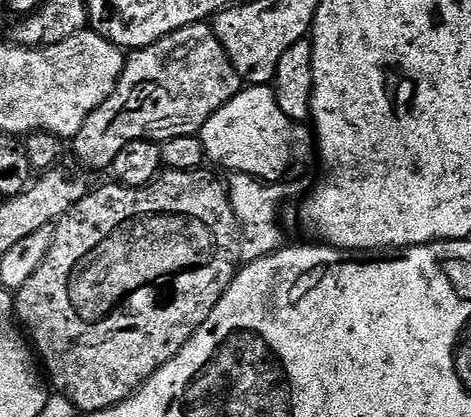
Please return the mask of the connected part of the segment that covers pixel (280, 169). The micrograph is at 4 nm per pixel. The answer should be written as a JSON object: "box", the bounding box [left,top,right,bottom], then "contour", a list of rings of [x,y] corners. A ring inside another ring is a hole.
{"box":[199,86,314,182],"contour":[[[246,86],[209,117],[199,130],[206,159],[226,169],[226,172],[250,175],[263,182],[283,181],[294,162],[310,157],[314,152],[311,129],[284,115],[269,86]]]}

